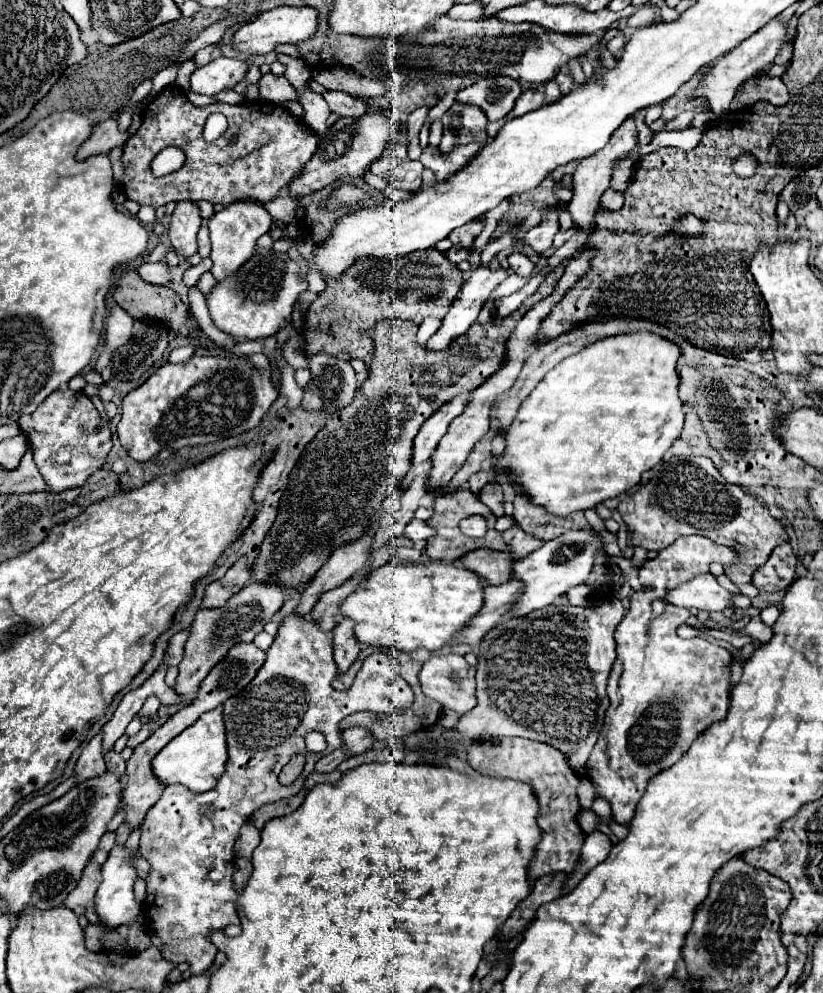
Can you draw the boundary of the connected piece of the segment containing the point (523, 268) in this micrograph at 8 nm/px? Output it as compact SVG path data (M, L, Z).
M512 254L512 256L508 256L508 262L510 262L510 268L512 268L518 276L522 276L522 278L530 278L532 272L534 272L534 264L532 264L526 256L522 256L522 254Z

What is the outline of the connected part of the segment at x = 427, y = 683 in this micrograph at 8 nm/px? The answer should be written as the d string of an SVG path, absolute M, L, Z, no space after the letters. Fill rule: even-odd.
M446 652L424 662L418 678L422 692L428 698L444 708L466 714L476 706L474 674L476 668L472 668L462 656Z

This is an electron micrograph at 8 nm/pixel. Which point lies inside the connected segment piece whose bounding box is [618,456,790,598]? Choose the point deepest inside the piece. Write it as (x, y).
(688, 496)

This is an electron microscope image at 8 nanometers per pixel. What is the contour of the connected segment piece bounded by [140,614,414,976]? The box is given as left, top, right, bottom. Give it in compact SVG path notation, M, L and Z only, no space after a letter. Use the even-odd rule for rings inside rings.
M288 616L266 652L266 662L258 670L256 678L236 696L224 702L224 724L226 724L226 742L228 742L228 762L224 774L218 778L218 784L202 794L194 794L188 788L178 784L170 784L164 788L160 800L146 812L146 818L140 826L140 854L150 864L150 872L146 876L146 898L142 902L142 912L148 916L152 924L146 924L150 934L156 934L162 940L162 956L168 962L180 964L188 962L192 976L206 974L214 964L218 948L208 940L208 934L220 930L228 924L238 924L236 914L236 890L232 882L234 874L234 842L238 838L240 826L264 804L278 802L282 798L294 796L302 786L308 774L314 770L314 764L320 760L322 752L312 754L304 746L304 736L312 730L318 730L326 736L326 754L342 746L342 734L338 724L348 714L356 710L368 710L376 714L400 714L410 708L414 702L414 694L410 686L400 678L398 666L384 652L370 654L362 668L358 670L350 690L338 692L332 688L332 680L336 676L336 664L332 660L332 634L318 630L318 626L310 618ZM292 754L306 756L306 764L302 774L290 784L282 786L278 782L278 774L288 764Z

